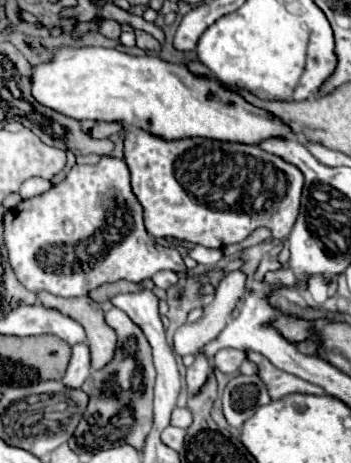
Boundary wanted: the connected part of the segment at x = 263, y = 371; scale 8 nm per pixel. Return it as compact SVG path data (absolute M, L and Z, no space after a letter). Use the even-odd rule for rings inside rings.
M247 353L247 357L251 361L255 361L259 365L259 377L261 381L267 385L271 399L281 399L285 395L291 393L309 393L309 395L325 395L325 391L317 385L311 385L291 373L285 373L281 369L277 369L275 365L271 365L263 355L259 353Z

